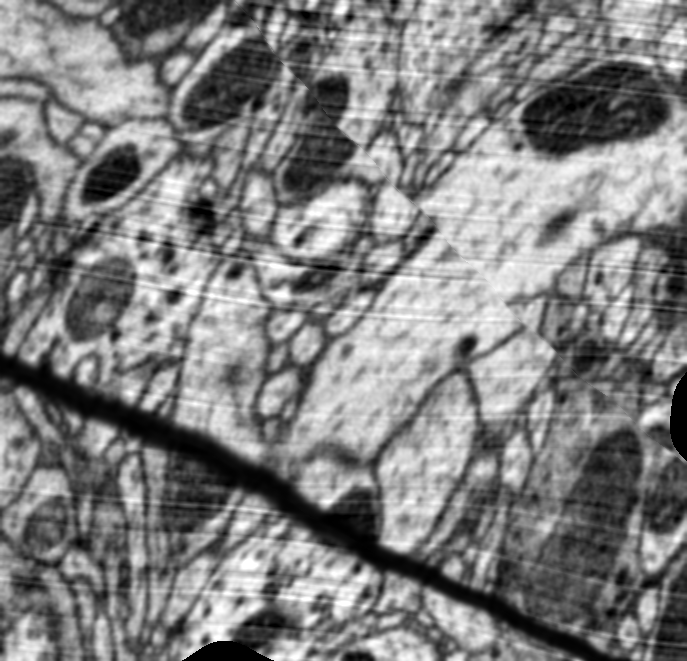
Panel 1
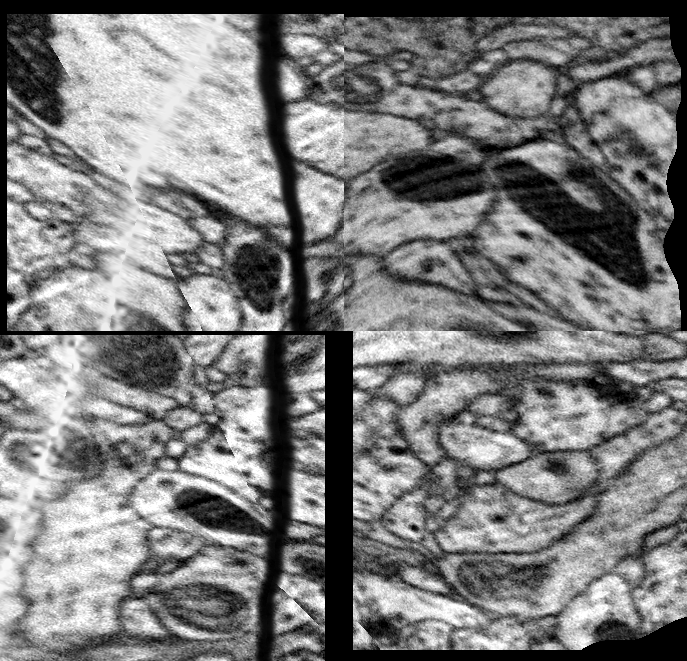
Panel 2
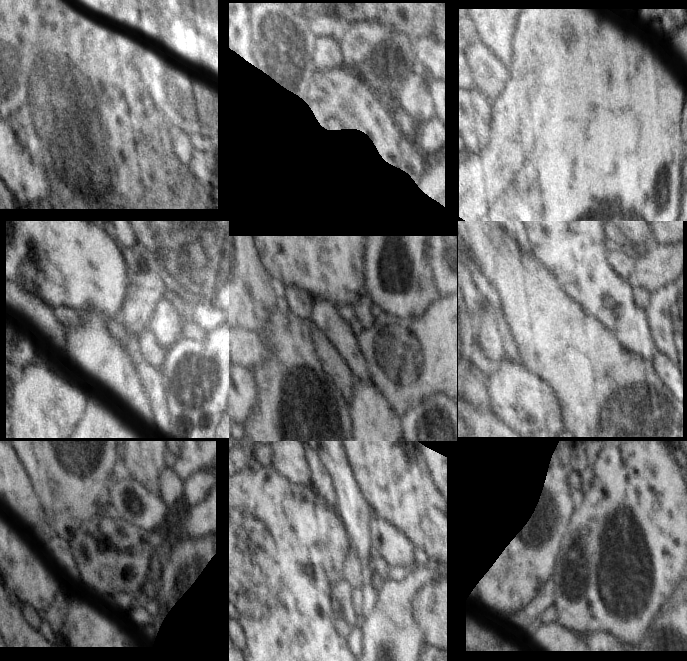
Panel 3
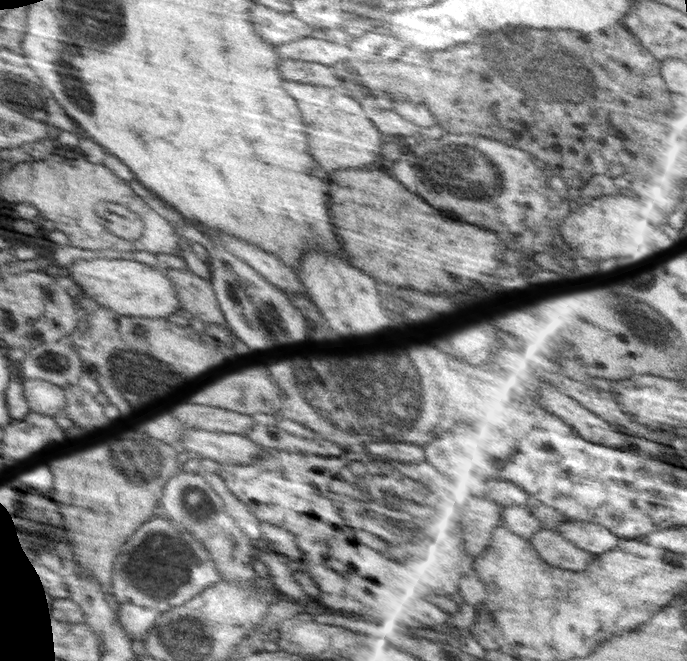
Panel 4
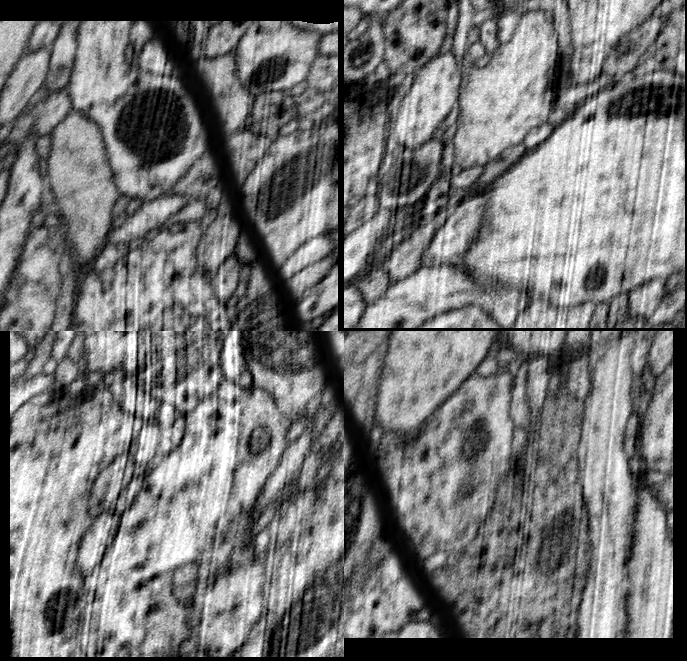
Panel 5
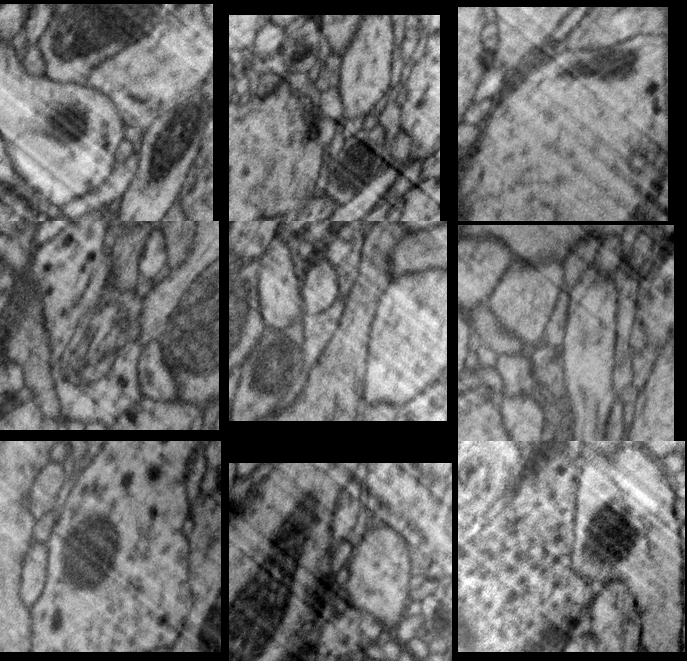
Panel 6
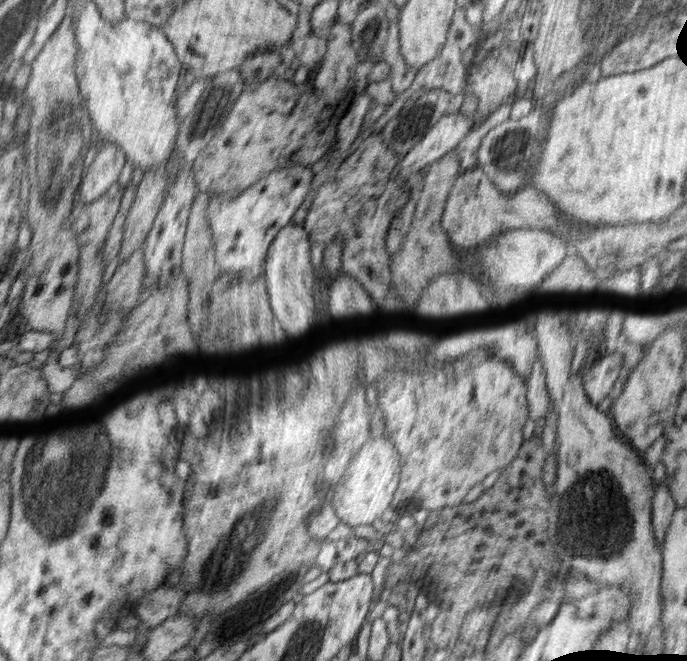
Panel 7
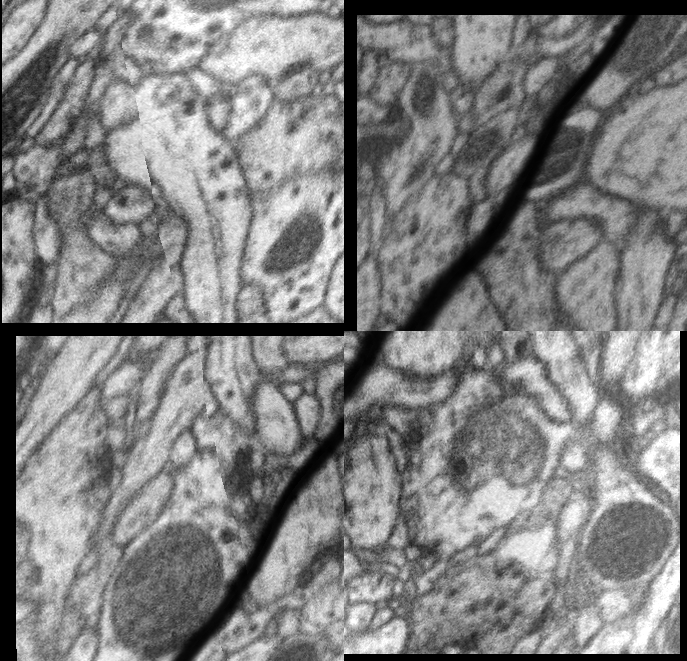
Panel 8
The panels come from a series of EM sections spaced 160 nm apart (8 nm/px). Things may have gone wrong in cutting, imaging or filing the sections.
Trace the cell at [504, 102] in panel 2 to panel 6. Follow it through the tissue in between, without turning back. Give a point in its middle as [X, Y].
[379, 568]

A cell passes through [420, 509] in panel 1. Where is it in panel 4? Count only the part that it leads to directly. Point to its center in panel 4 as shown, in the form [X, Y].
[391, 234]

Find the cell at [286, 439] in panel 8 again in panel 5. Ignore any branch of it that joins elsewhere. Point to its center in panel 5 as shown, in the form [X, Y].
[233, 358]

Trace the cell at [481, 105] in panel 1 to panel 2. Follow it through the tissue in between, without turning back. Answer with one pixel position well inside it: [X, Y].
[46, 177]

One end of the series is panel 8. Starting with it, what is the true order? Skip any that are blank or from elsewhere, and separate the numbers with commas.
8, 7, 6, 5, 4, 3, 2, 1

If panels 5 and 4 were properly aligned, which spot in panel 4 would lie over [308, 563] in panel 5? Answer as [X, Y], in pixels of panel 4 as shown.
[596, 338]

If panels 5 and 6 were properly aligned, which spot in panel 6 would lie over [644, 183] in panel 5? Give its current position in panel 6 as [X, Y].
[586, 151]

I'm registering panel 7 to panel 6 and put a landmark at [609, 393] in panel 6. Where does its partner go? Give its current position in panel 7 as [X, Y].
[607, 352]

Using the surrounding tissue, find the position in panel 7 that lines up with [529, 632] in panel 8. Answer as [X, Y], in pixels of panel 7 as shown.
[493, 593]

